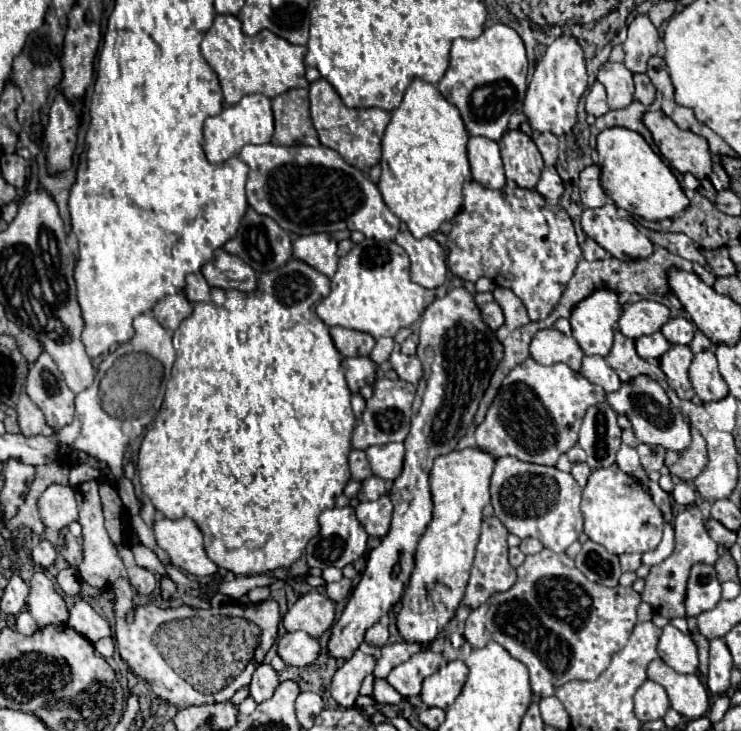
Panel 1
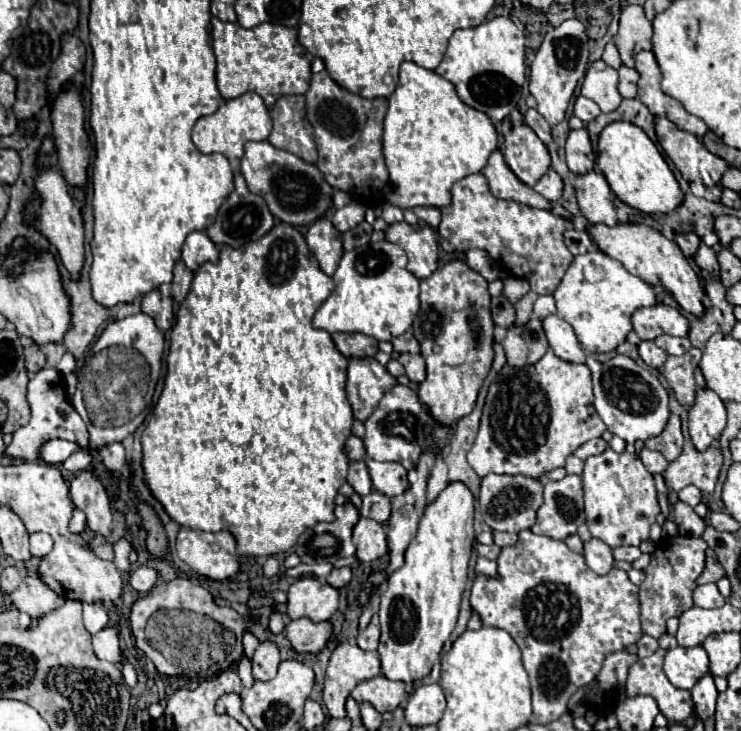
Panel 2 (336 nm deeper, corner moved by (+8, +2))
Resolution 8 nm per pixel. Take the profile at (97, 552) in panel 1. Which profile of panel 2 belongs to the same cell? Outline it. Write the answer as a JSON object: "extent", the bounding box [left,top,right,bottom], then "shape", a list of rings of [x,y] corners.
{"extent":[70,472,112,536],"shape":[[[78,472],[70,482],[70,498],[76,508],[80,508],[88,518],[88,528],[96,534],[108,536],[112,530],[112,510],[110,498],[102,482],[90,472]]]}

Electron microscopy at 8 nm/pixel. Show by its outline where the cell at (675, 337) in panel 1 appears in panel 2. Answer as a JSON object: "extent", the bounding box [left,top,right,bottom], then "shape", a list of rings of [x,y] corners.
{"extent":[654,336,690,354],"shape":[[[658,336],[654,340],[658,348],[662,348],[666,354],[684,354],[690,350],[690,340],[688,338],[674,338],[674,336]]]}

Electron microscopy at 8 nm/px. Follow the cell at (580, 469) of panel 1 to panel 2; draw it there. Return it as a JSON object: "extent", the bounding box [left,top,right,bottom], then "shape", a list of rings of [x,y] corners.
{"extent":[530,474,584,540],"shape":[[[568,474],[558,482],[548,480],[544,484],[544,502],[536,512],[536,524],[530,530],[554,540],[566,540],[576,534],[578,526],[584,522],[582,478]]]}

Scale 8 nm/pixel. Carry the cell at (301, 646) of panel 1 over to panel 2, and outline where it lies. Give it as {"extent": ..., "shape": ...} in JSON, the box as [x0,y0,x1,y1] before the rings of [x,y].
{"extent":[286,618,332,652],"shape":[[[298,618],[286,626],[286,636],[296,652],[320,652],[332,636],[332,624]]]}

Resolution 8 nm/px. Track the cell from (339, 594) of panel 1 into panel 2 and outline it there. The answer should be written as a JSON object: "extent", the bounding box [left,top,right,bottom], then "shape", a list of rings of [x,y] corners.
{"extent":[326,568,352,588],"shape":[[[336,568],[336,570],[332,570],[332,574],[326,580],[328,580],[330,586],[342,588],[342,586],[346,586],[350,582],[350,578],[352,578],[350,568]]]}

